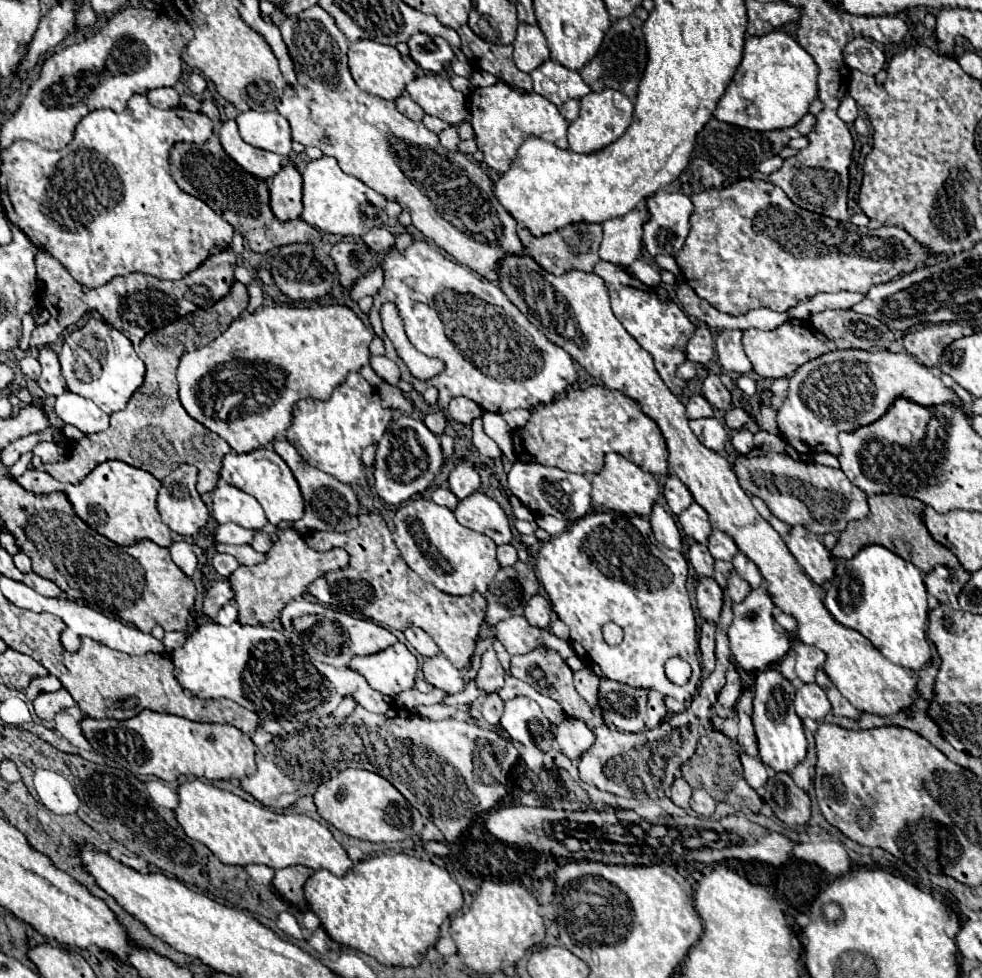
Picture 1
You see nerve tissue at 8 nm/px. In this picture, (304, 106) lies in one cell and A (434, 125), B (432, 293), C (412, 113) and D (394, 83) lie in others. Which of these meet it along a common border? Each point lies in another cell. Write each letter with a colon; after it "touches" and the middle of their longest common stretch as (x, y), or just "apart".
A: touches (429, 128)
B: touches (461, 264)
C: touches (405, 114)
D: touches (357, 83)

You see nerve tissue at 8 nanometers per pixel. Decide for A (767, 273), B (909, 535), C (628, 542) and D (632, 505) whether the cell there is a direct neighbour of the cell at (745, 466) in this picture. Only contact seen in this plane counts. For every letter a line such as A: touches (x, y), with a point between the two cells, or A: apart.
A: apart
B: touches (858, 519)
C: apart
D: apart

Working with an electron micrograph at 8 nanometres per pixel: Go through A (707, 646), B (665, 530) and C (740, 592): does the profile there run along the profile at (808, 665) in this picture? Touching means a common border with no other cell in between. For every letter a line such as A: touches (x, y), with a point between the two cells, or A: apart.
A: apart
B: apart
C: apart

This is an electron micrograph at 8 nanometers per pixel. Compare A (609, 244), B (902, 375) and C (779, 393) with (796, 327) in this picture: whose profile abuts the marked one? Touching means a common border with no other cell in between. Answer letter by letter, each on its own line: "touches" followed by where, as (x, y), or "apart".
A: apart
B: touches (811, 359)
C: touches (782, 377)

